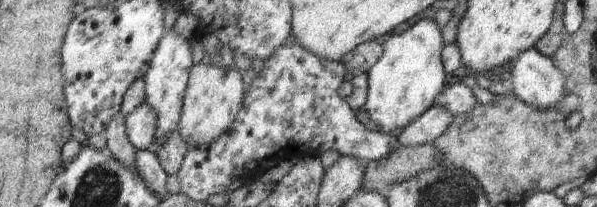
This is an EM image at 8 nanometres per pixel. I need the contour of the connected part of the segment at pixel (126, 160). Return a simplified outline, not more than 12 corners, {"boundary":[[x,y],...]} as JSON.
{"boundary":[[123,108],[108,123],[107,147],[135,170],[135,148],[129,142]]}

